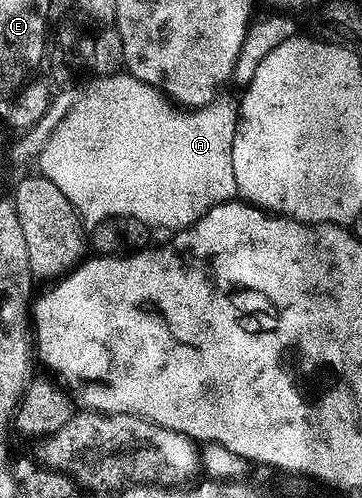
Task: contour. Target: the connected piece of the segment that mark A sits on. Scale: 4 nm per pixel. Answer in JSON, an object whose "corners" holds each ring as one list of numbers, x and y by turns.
{"corners":[[118,71,110,75,103,75,100,81,93,82,84,91,80,101,78,98,72,104,69,115,65,115,65,119,61,119,61,123,57,123,57,131,53,131,53,139,49,139,49,143,45,143,45,151,41,151,39,156,38,172,53,183,57,183,57,191,61,191,61,195,65,195,65,199,69,201,78,214,80,222,87,224,88,221,88,226,100,225,107,217,132,217,133,219,141,219,141,223,145,223,148,227,160,225,161,228,167,229,166,231,184,229,197,223,197,219,201,219,213,207,226,201,234,201,237,197,237,179,233,175,233,155,231,152,233,151,233,135,239,122,239,115,234,100,223,100,216,99,210,105,202,106,198,111,187,111,184,112,185,115,178,116,175,113,167,113,166,107,162,105,164,102,156,90,142,84,126,72]]}

